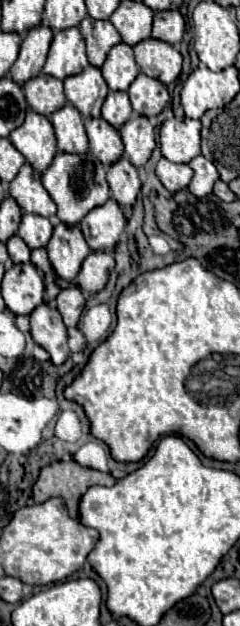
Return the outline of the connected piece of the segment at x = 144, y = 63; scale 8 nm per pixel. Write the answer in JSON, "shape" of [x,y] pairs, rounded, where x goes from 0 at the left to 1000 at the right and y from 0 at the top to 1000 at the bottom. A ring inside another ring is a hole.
{"shape":[[[650,62],[575,69],[575,75],[558,75],[558,94],[600,120],[683,136],[733,129],[758,110],[758,88],[700,69],[658,69]]]}

